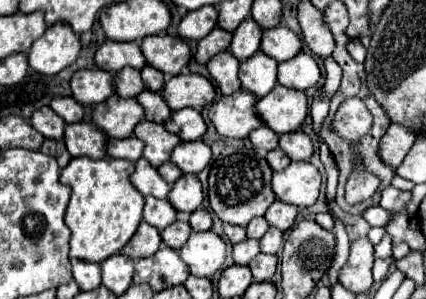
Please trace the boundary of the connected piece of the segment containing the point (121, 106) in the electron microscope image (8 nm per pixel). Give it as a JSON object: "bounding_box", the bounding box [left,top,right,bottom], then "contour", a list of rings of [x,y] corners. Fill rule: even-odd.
{"bounding_box":[92,94,144,138],"contour":[[[112,94],[106,102],[98,104],[92,112],[92,122],[110,138],[132,136],[134,126],[144,118],[142,106],[134,98],[120,98]]]}

